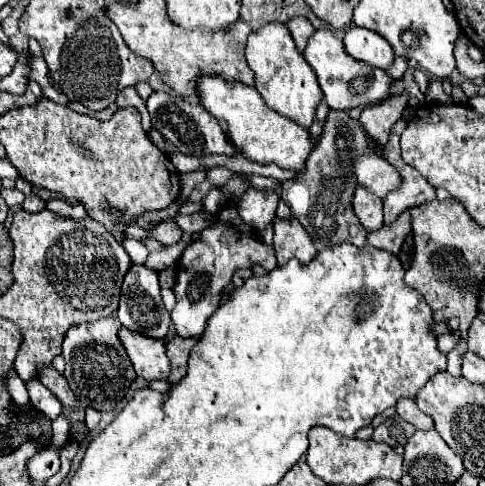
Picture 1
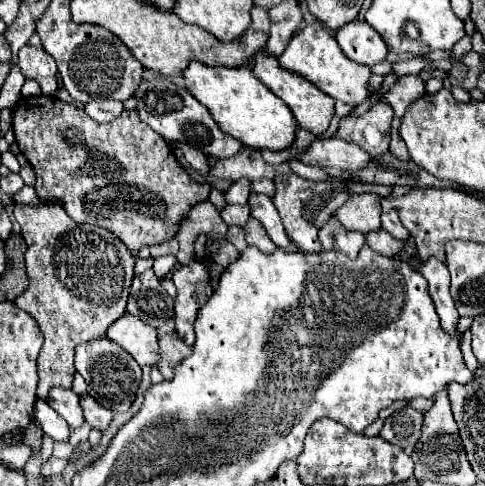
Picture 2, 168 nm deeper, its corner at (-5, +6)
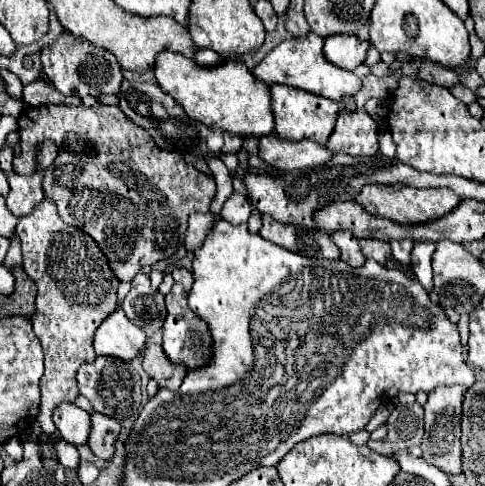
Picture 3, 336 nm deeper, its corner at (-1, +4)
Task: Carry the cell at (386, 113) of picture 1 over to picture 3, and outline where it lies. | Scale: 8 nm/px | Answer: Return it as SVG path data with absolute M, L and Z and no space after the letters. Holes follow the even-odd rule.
M363 108L355 112L343 110L337 118L327 148L335 154L343 152L351 156L375 156L379 152L375 120Z

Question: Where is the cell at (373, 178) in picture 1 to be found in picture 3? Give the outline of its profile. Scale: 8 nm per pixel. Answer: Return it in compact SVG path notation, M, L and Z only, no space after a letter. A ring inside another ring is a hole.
M267 134L259 138L259 158L265 164L283 172L313 168L317 164L329 162L331 156L333 156L331 150L311 140L291 142L291 140L277 138L275 134Z

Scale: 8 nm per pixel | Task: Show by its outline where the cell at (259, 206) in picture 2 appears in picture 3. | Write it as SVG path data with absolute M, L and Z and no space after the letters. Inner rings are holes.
M263 216L263 226L259 230L259 234L289 250L289 252L295 252L295 254L301 254L301 256L307 256L307 258L327 258L327 260L339 260L339 248L337 244L331 240L331 236L319 228L297 228L293 224L283 224L283 222L277 222L273 220L271 216Z

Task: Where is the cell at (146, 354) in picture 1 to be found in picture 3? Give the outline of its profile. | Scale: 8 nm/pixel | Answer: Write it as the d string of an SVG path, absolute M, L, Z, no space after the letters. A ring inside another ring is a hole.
M121 308L111 312L95 332L95 352L97 356L115 356L121 360L131 360L145 346L145 334L135 326Z

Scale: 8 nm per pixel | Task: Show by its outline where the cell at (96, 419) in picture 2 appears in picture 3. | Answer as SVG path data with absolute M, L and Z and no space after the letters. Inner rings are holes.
M93 412L91 418L93 418L93 430L89 438L89 448L97 458L107 462L115 454L115 442L121 432L121 426L115 418L107 418L99 412Z

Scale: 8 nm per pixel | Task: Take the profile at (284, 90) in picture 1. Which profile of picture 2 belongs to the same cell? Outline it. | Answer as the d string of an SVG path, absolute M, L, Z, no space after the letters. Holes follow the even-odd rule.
M259 50L257 56L253 58L253 72L275 96L279 96L291 108L291 112L301 128L311 130L313 134L323 134L329 128L331 116L335 112L333 110L335 100L331 100L331 96L323 96L323 92L319 92L319 88L315 88L315 84L311 84L307 78L303 78L287 68L281 68L277 56L271 56L267 50Z

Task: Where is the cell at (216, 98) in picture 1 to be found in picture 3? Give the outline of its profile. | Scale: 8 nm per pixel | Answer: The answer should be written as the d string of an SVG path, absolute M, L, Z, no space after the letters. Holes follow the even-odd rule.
M161 52L155 58L153 72L161 90L173 96L191 120L203 122L207 128L221 128L227 132L255 138L271 134L275 128L269 86L255 82L255 78L251 78L251 72L241 60L231 60L215 66L201 66L193 58L187 58L183 54Z

